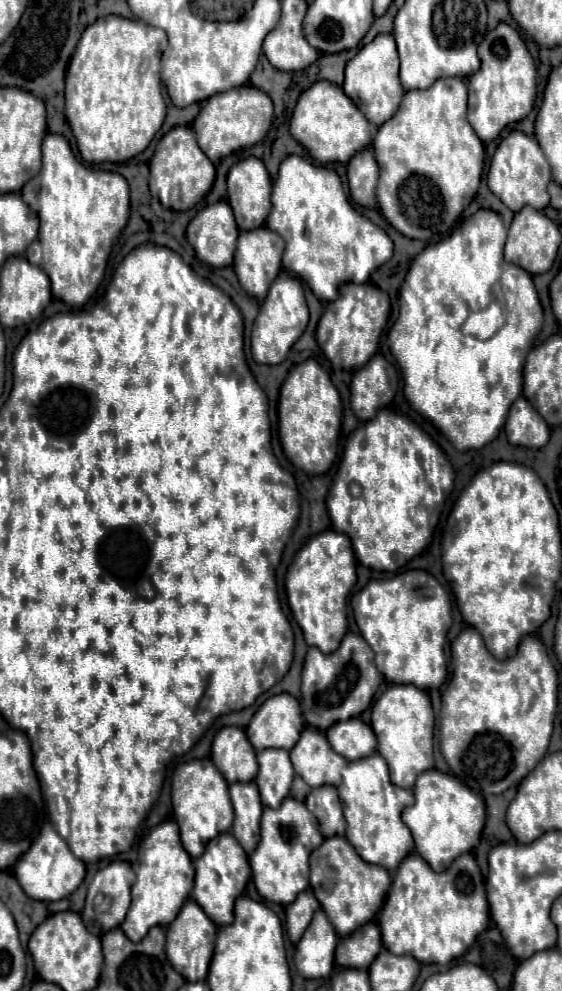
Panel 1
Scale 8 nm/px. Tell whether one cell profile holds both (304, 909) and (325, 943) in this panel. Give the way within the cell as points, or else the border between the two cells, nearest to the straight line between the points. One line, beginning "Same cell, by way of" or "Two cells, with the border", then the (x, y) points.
Two cells, with the border (296, 947), (299, 940), (304, 936), (305, 930), (309, 927), (315, 912), (322, 909)

